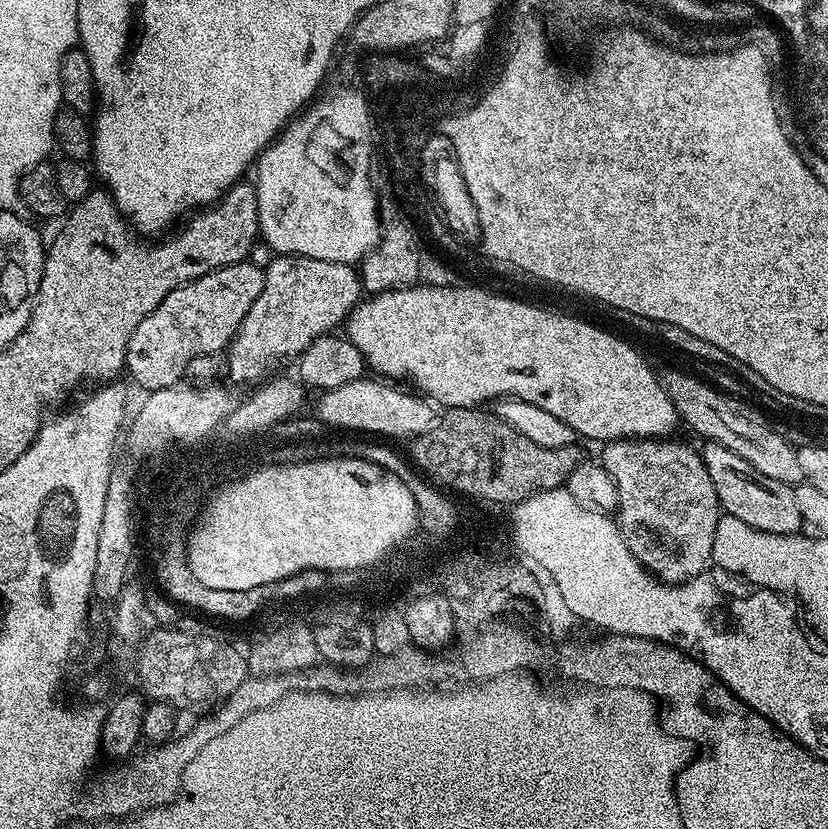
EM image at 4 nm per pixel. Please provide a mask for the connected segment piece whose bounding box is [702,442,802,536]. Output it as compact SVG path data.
M711 442L703 446L702 457L706 470L710 472L711 481L714 482L721 509L727 515L746 522L746 526L754 526L754 530L768 534L790 536L801 531L802 521L798 506L794 503L793 485L766 478L762 470L754 470L754 466L746 462L746 458L738 458L738 454L734 454L734 450L726 450L726 446Z

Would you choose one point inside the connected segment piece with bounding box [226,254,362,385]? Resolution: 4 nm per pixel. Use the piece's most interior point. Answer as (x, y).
(302, 298)

